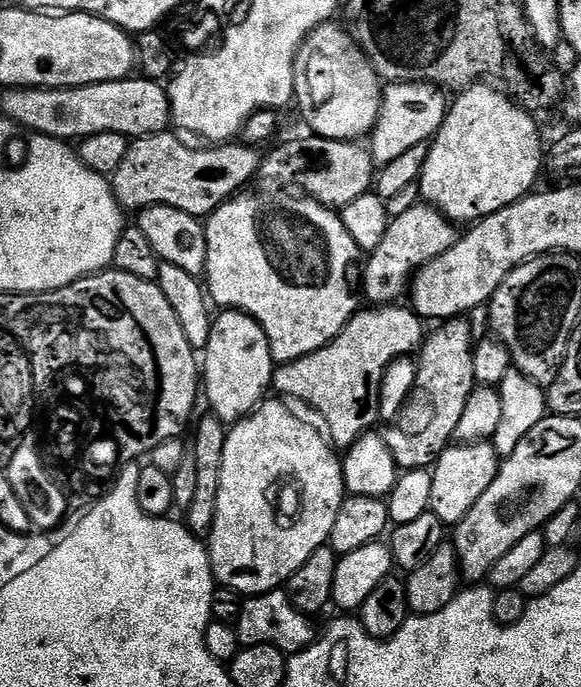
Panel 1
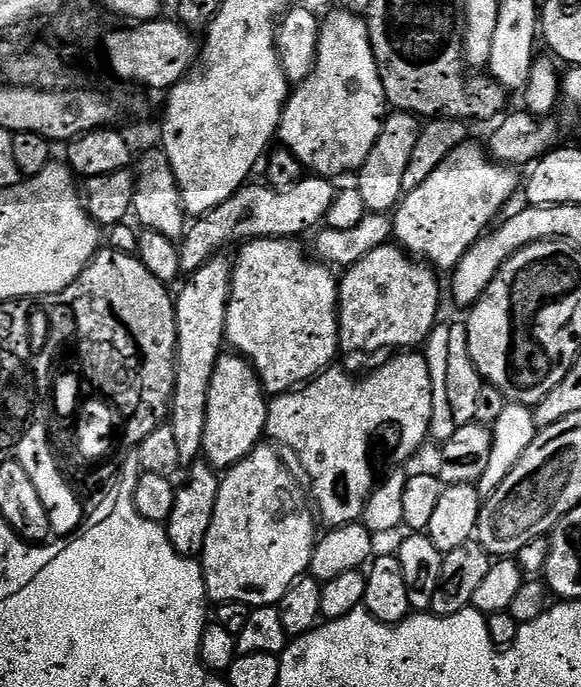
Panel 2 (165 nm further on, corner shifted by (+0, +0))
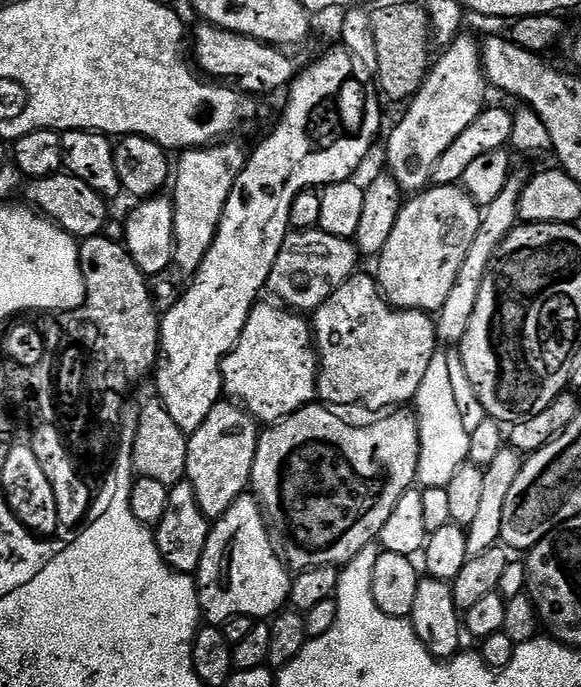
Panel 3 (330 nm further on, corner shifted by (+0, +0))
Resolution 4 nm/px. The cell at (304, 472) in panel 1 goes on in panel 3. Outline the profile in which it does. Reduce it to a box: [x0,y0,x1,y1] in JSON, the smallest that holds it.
[194,494,292,625]

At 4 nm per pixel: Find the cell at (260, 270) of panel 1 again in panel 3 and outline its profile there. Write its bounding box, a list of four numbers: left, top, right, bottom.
[220,302,318,426]

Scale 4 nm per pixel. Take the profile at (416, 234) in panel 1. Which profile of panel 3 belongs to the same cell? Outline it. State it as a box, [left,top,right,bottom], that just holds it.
[310,274,438,414]

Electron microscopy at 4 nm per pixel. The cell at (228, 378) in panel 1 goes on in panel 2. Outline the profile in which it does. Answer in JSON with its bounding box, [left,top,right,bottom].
[203,354,269,470]

